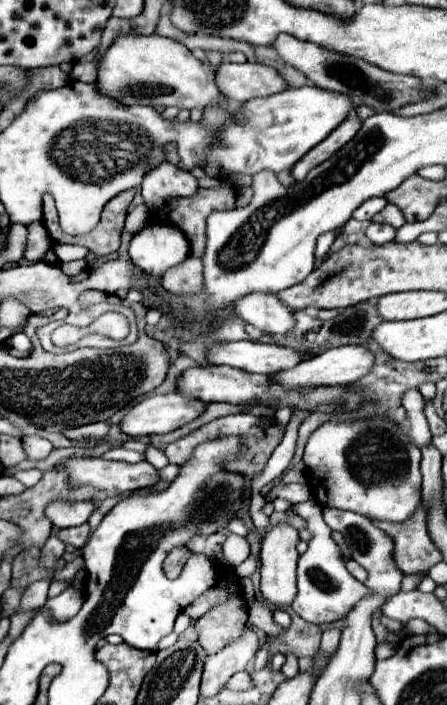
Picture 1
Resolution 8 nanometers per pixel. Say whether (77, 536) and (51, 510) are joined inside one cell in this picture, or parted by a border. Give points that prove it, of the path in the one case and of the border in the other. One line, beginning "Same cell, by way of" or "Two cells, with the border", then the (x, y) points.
Two cells, with the border (54, 529), (67, 529), (70, 527), (77, 527), (78, 525), (83, 525), (84, 523), (88, 522)

